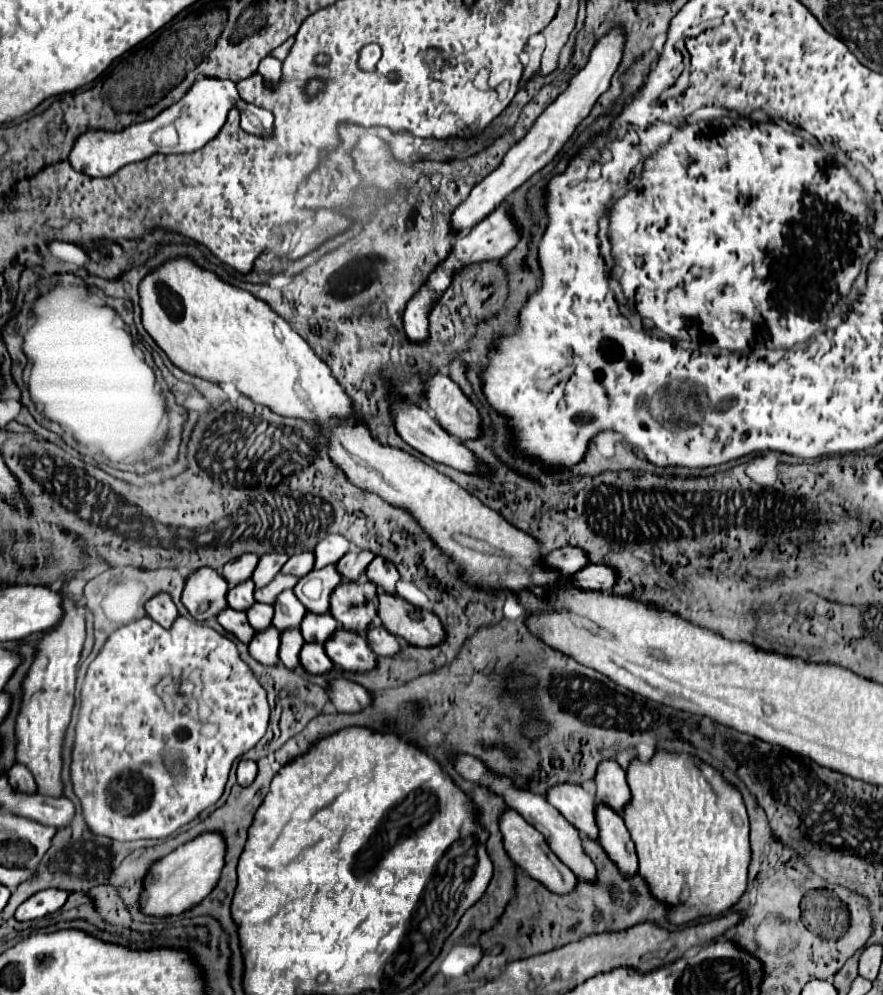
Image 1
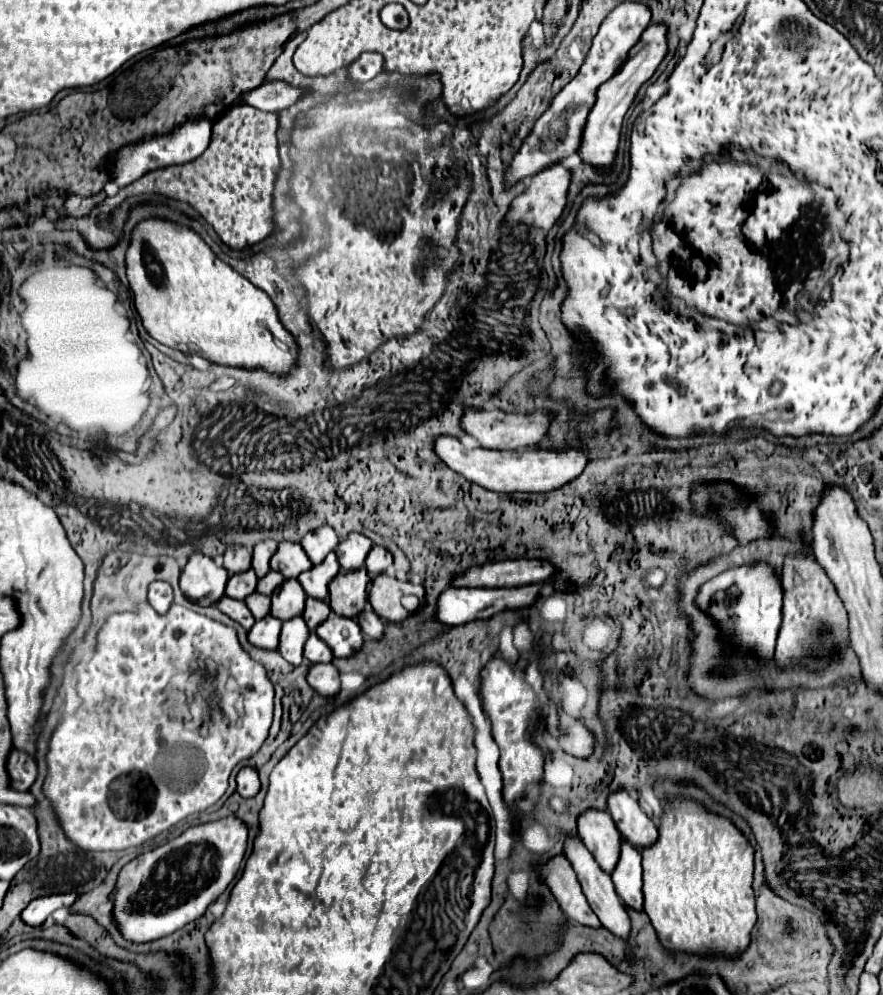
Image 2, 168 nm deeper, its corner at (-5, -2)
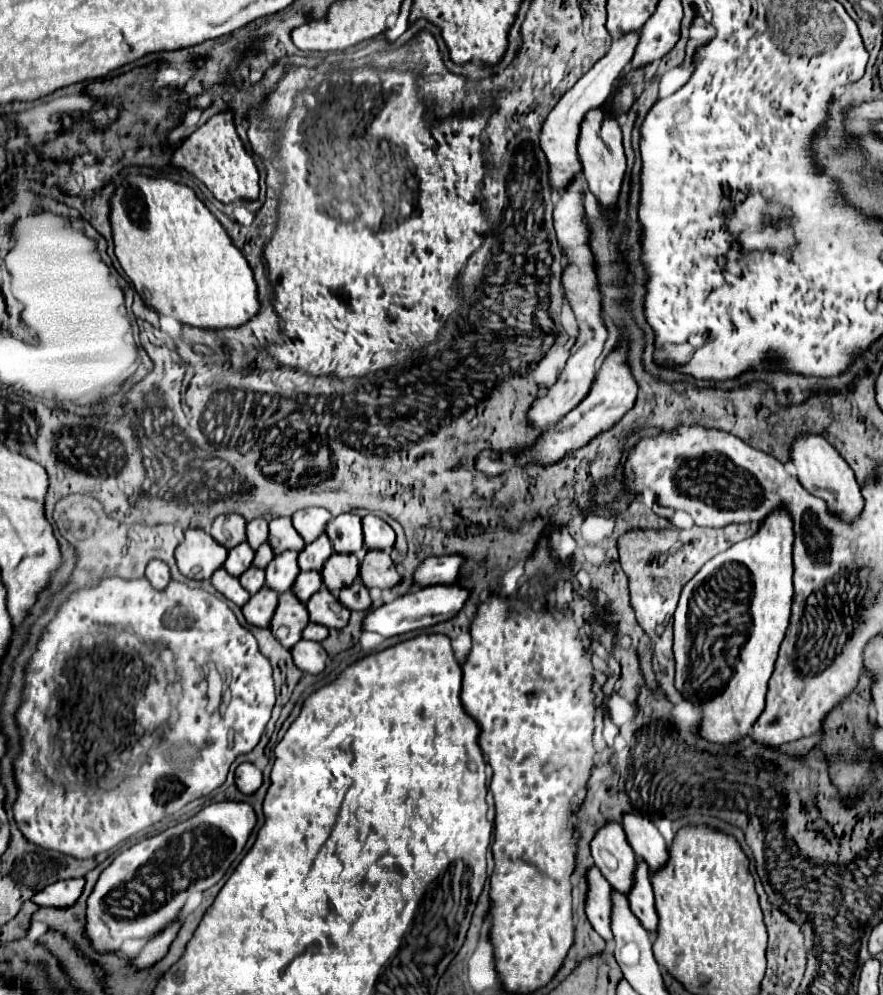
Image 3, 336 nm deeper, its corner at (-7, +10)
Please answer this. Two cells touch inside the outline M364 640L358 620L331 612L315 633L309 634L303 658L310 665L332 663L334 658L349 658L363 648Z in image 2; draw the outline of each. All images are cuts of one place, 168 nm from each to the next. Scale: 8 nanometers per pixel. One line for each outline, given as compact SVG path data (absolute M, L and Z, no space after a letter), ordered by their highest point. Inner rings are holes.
M335 612L319 625L315 634L328 645L334 658L354 656L363 648L365 640L358 620L340 617Z
M315 633L309 634L307 638L307 642L304 645L303 658L310 665L332 663L334 659L331 649Z

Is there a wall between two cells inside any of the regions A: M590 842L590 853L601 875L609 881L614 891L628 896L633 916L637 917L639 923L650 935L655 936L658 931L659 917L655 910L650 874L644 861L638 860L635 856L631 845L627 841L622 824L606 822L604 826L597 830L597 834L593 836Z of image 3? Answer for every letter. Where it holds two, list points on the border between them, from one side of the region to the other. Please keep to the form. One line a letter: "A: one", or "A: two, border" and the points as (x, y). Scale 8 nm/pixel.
A: two, border (638, 860), (635, 869), (635, 882), (628, 896)

